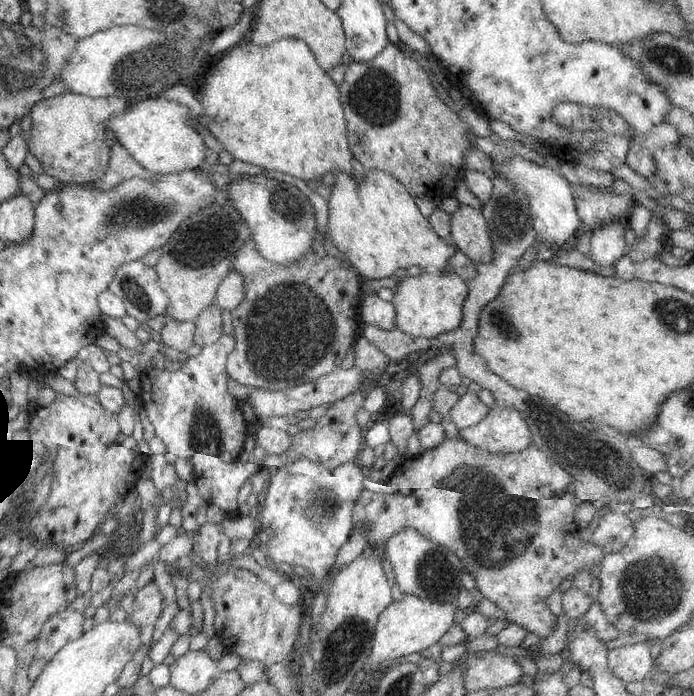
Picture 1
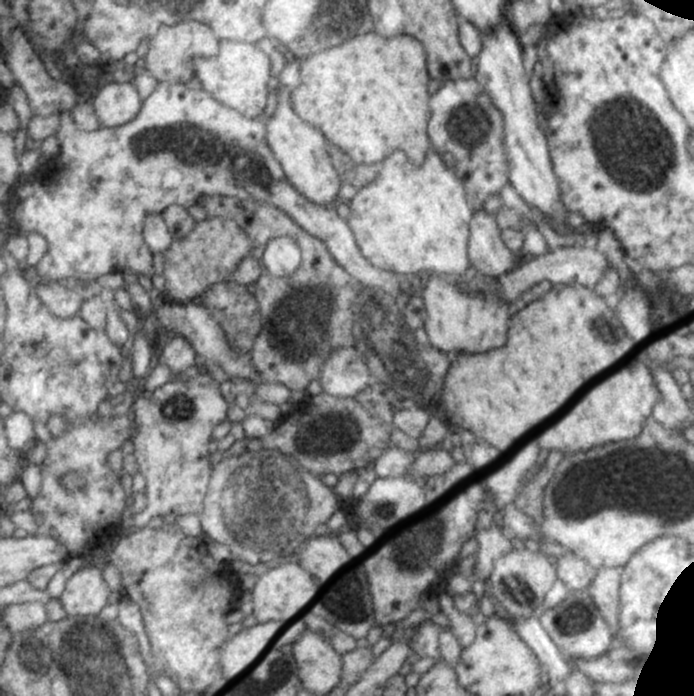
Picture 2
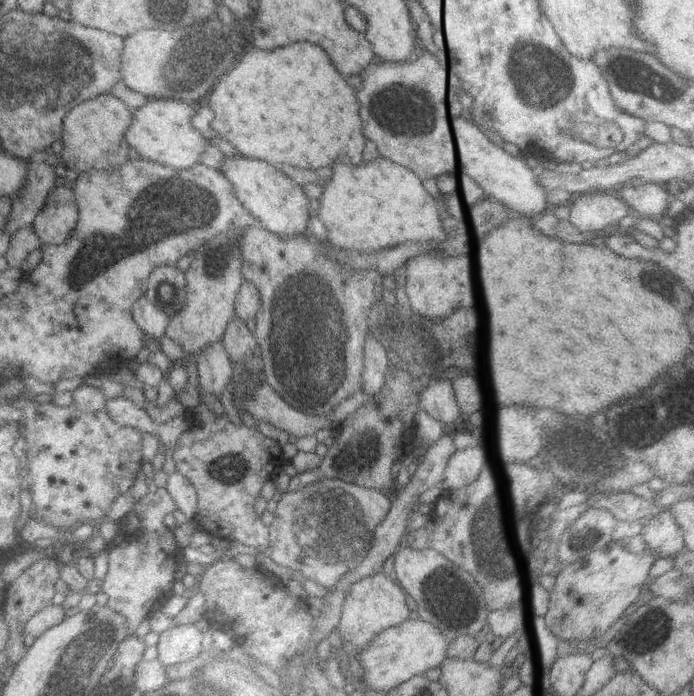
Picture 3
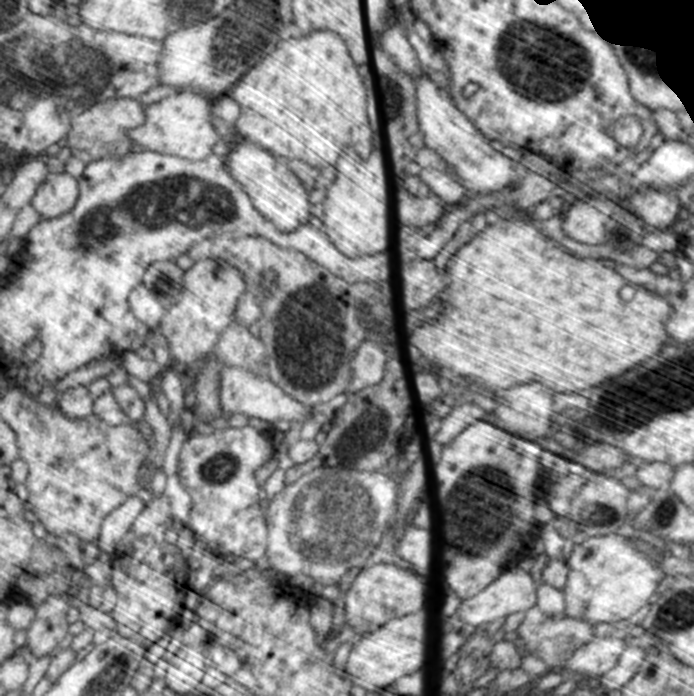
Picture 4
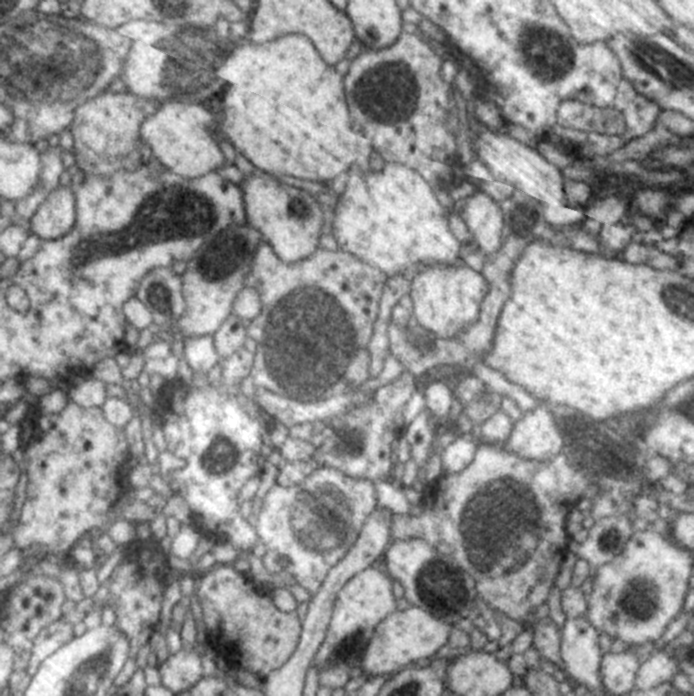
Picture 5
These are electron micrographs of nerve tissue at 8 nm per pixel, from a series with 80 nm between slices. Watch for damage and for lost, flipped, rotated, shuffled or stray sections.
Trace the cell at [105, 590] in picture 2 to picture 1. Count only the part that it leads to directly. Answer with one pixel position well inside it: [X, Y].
[194, 671]

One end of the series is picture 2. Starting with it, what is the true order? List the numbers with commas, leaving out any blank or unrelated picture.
2, 4, 3, 5, 1

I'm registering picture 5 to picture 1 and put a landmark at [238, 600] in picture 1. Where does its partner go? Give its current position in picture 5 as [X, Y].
[230, 606]

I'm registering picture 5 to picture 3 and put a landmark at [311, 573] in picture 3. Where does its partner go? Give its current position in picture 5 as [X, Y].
[302, 575]

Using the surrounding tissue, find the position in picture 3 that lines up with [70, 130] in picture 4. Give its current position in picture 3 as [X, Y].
[60, 132]

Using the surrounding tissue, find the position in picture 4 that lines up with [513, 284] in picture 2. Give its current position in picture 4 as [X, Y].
[436, 231]

